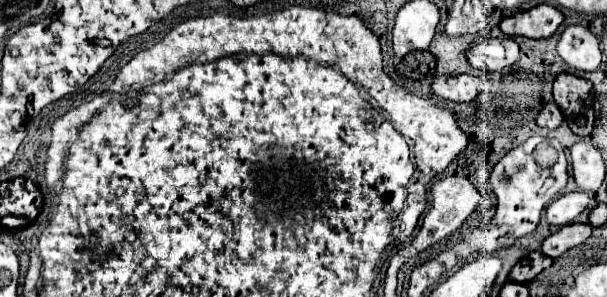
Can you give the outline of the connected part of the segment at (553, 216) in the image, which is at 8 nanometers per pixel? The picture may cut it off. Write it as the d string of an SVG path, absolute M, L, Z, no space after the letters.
M569 192L557 198L555 202L551 202L545 216L551 226L561 228L575 222L575 218L587 208L587 204L589 204L589 196L585 192Z

